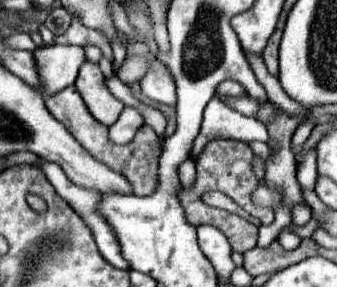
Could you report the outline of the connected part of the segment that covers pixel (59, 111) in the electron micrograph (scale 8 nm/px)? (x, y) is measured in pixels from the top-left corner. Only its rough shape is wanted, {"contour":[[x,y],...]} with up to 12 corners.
{"contour":[[75,86],[45,100],[75,140],[123,174],[135,196],[157,186],[157,134],[117,146]]}

